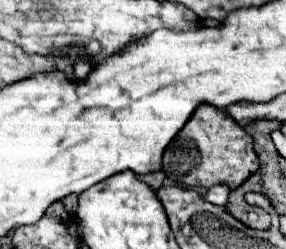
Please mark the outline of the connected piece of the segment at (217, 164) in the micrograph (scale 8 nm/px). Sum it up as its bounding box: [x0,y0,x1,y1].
[162,106,258,190]

